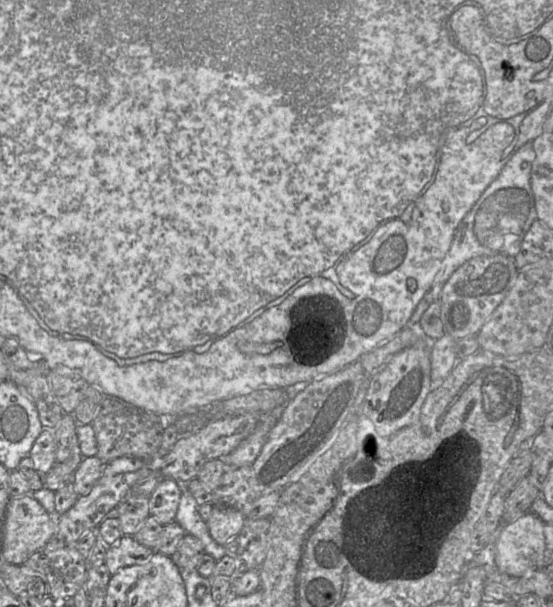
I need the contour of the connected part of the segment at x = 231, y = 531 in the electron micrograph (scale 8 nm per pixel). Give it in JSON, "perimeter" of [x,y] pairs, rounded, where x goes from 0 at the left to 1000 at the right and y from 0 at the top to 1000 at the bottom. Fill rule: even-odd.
{"perimeter":[[[385,832],[374,868],[382,885],[398,898],[405,898],[420,885],[430,883],[443,860],[443,850],[430,840]]]}

